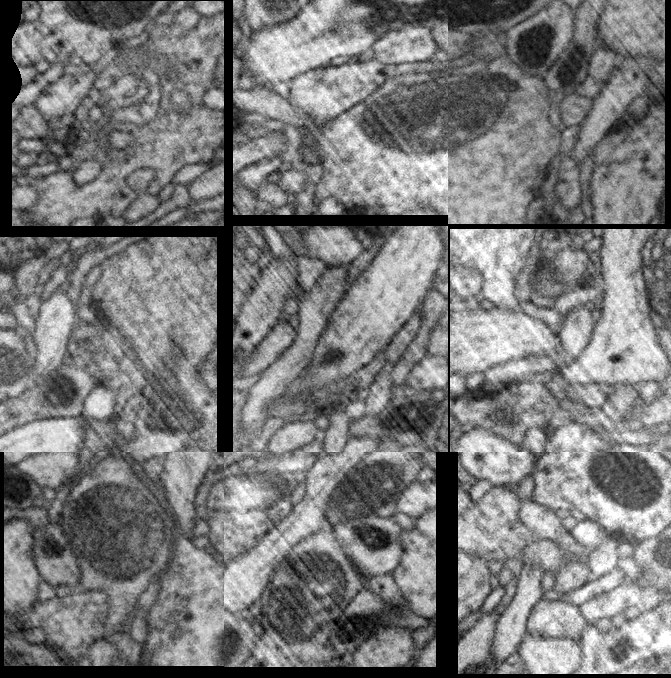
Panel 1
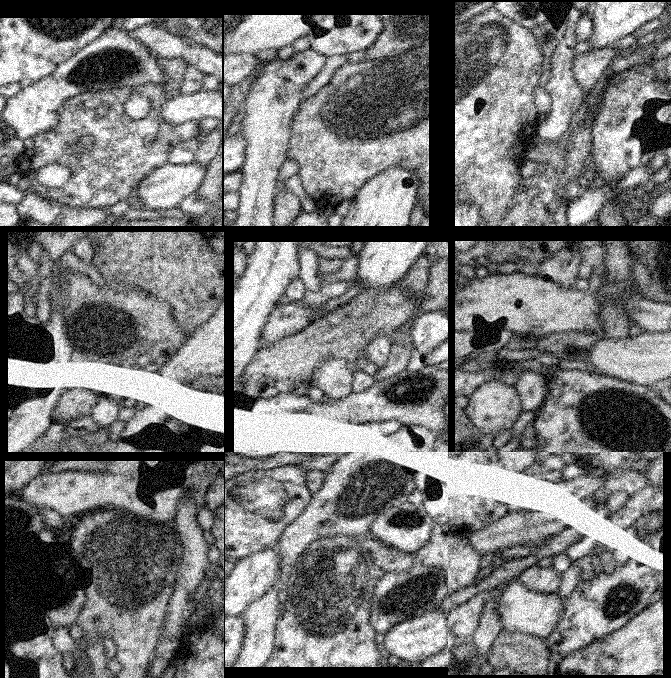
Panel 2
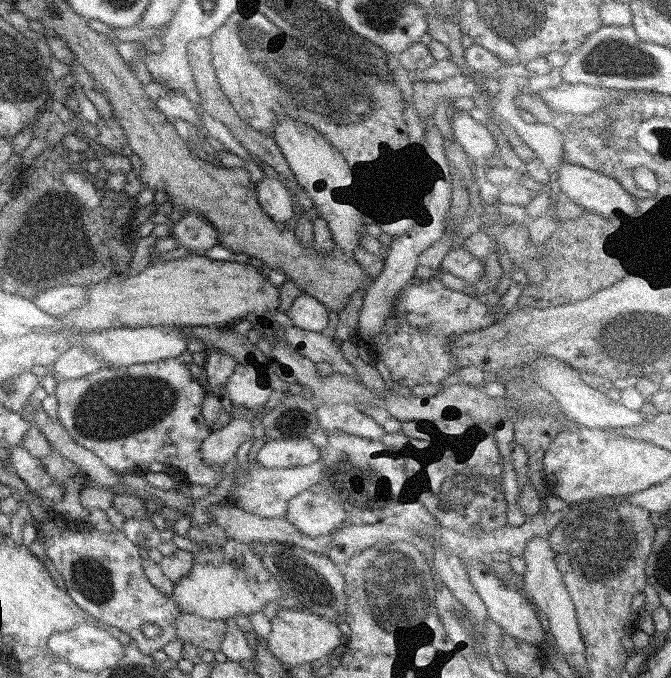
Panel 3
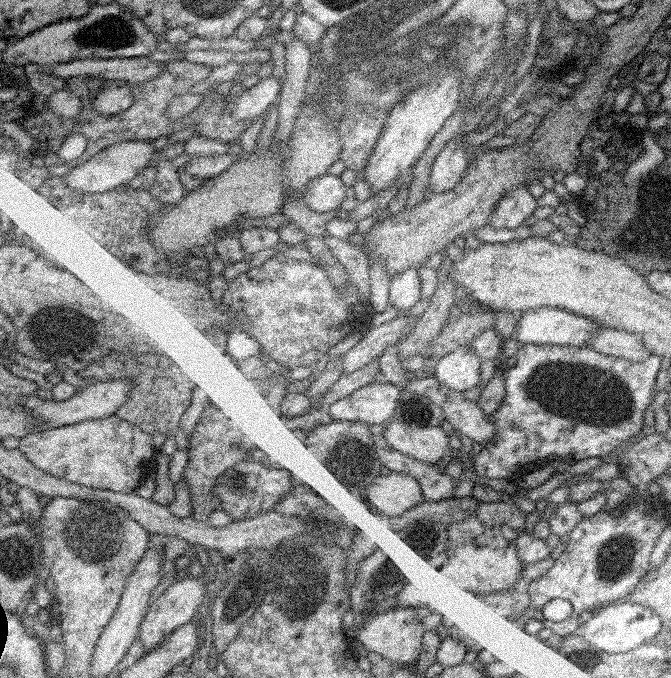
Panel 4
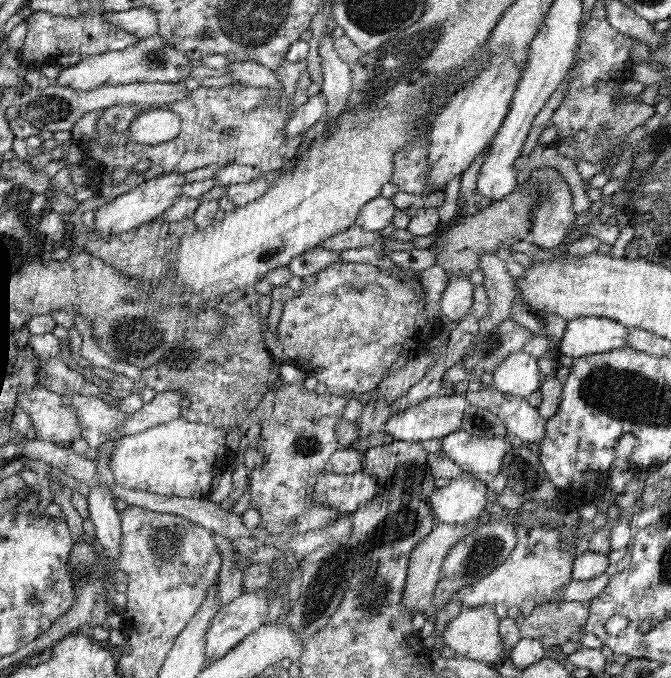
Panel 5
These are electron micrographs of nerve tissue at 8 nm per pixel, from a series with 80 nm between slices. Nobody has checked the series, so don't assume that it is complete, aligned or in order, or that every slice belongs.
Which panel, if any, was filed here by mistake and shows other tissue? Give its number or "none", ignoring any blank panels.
none

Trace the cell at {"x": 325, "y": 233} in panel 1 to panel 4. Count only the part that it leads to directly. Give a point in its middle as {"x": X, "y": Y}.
{"x": 325, "y": 195}

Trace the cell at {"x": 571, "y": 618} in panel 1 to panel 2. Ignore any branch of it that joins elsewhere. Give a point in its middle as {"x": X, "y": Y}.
{"x": 544, "y": 580}

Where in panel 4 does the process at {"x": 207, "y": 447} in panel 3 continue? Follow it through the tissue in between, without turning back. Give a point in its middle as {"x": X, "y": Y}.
{"x": 469, "y": 419}

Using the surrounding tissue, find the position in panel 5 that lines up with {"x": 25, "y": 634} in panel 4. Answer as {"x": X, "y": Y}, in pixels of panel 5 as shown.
{"x": 100, "y": 646}

